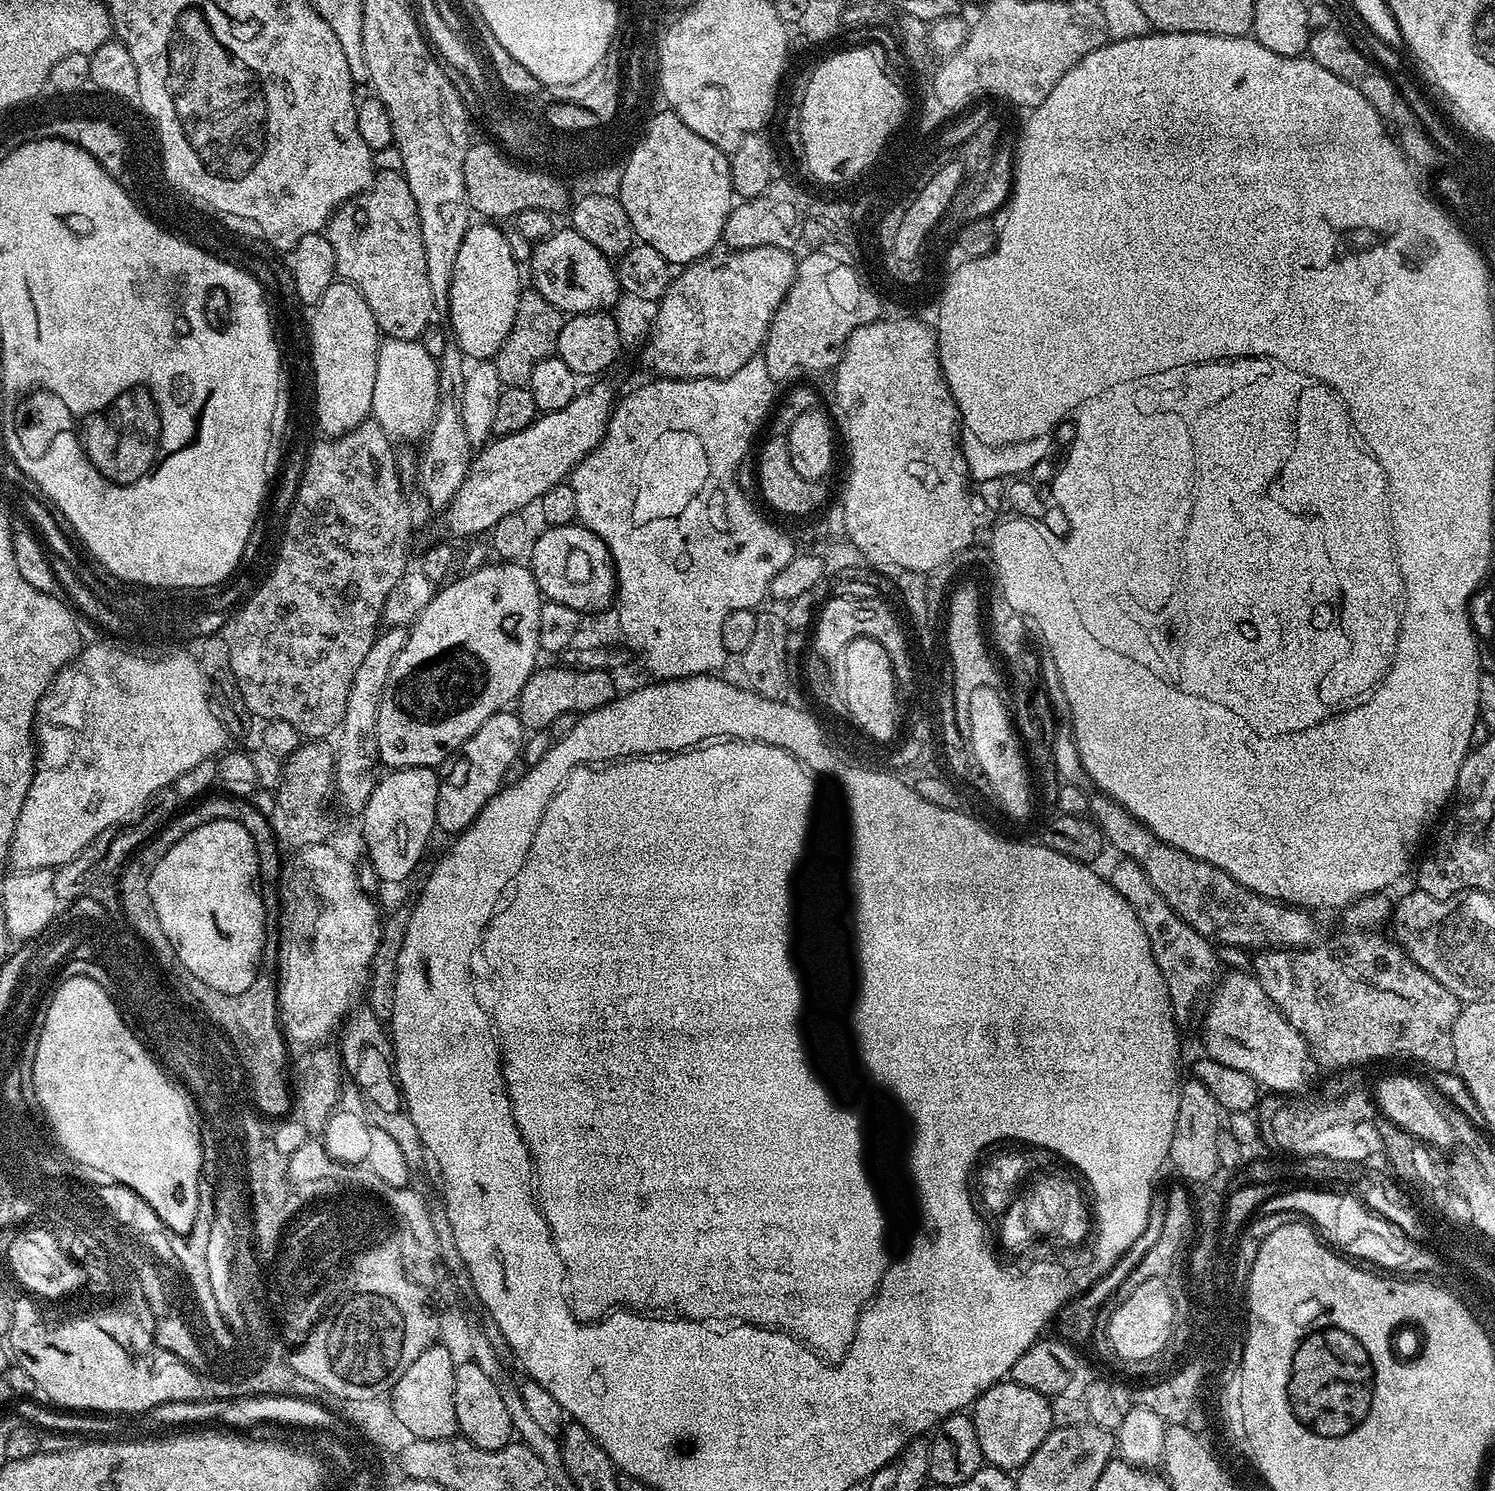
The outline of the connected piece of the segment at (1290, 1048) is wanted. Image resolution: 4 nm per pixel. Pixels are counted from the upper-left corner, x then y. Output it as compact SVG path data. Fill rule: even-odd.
M1232 972L1225 980L1223 977L1211 993L1212 1001L1204 1016L1207 1059L1250 1074L1250 1078L1254 1078L1261 1089L1288 1092L1284 1094L1299 1093L1309 1087L1308 1079L1312 1076L1314 1065L1308 1043L1276 1009L1274 1002L1270 1002L1255 975L1245 972Z

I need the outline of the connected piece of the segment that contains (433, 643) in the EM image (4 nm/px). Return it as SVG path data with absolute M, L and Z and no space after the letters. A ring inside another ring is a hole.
M488 562L483 566L473 567L469 576L464 576L461 580L454 581L453 584L445 583L433 596L430 606L426 606L426 610L422 610L420 617L411 625L406 646L403 646L402 652L398 654L390 670L389 681L386 682L385 693L378 711L377 754L381 765L389 764L387 767L392 770L398 768L435 769L436 764L442 763L443 765L445 761L459 753L466 738L470 738L470 734L474 734L474 730L478 730L482 722L486 722L494 714L505 711L509 706L515 705L520 699L522 686L526 686L526 682L536 671L538 667L536 656L541 655L538 642L538 610L542 603L540 587L534 582L531 567L520 562L495 563Z

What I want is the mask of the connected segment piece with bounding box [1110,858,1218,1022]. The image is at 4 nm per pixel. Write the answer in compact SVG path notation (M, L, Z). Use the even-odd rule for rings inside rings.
M1127 858L1119 862L1121 864L1112 868L1111 886L1118 890L1118 894L1122 894L1122 898L1126 898L1126 902L1130 902L1130 910L1138 914L1138 922L1142 922L1142 930L1146 930L1146 938L1150 938L1154 962L1158 962L1158 970L1168 987L1172 1013L1177 1021L1184 1022L1191 1014L1192 1007L1199 1002L1200 995L1204 991L1207 993L1217 983L1217 949L1211 940L1195 932L1189 924L1182 922L1182 918L1178 918L1178 914L1174 914L1174 910L1170 910L1166 898L1162 898L1162 894L1154 890L1150 878L1146 878L1140 864Z

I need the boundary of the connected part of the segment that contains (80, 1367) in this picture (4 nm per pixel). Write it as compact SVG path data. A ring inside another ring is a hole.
M16 1296L15 1299L11 1301L12 1303L12 1325L8 1331L6 1337L7 1347L10 1349L11 1355L20 1363L20 1368L49 1396L51 1403L53 1405L59 1406L64 1410L87 1410L93 1414L117 1414L116 1412L143 1412L143 1414L148 1414L152 1408L158 1407L162 1403L172 1403L172 1402L192 1402L195 1400L205 1399L206 1392L204 1392L204 1384L202 1381L202 1376L195 1369L190 1367L186 1361L180 1360L174 1355L169 1355L167 1357L168 1364L154 1364L151 1367L144 1366L143 1359L136 1359L131 1351L120 1352L120 1345L125 1342L124 1340L112 1340L112 1332L108 1332L108 1324L100 1324L100 1320L92 1320L88 1314L81 1314L77 1320L68 1320L65 1324L56 1324L53 1328L49 1328L49 1325L42 1320L38 1325L34 1324L34 1317L32 1314L38 1308L33 1302L30 1302L28 1297Z

